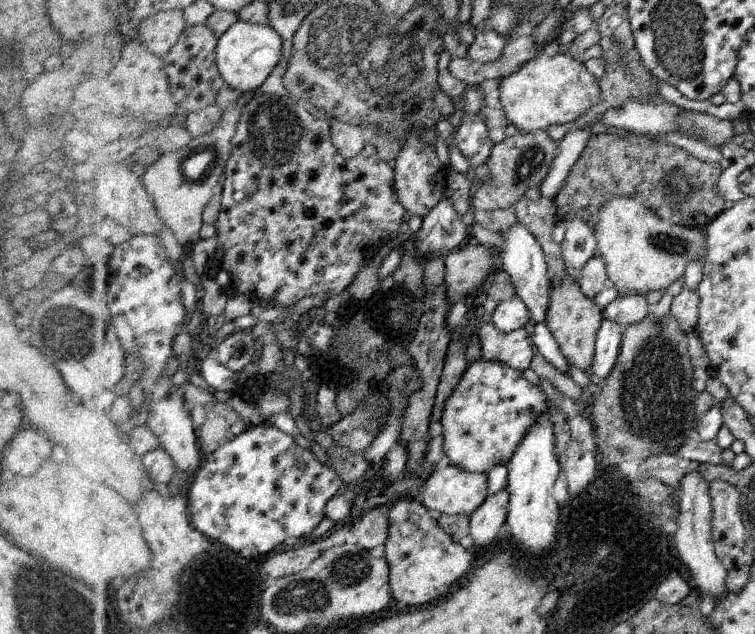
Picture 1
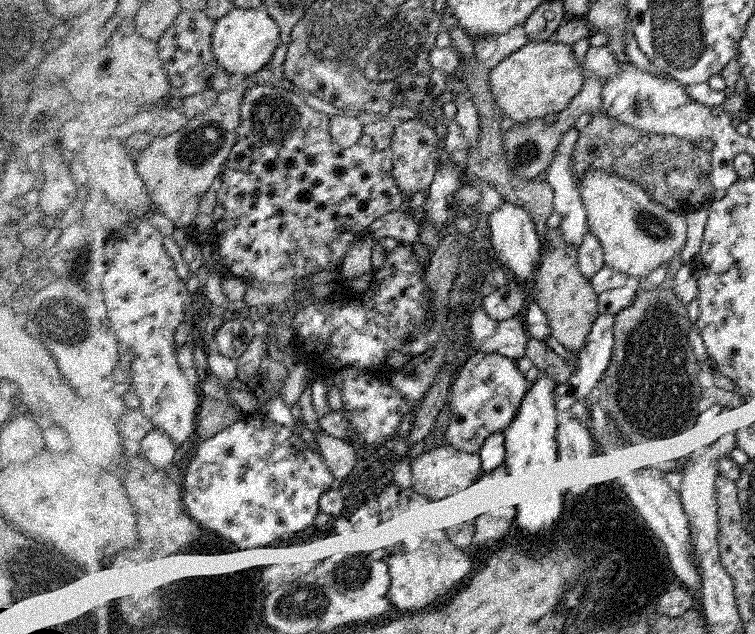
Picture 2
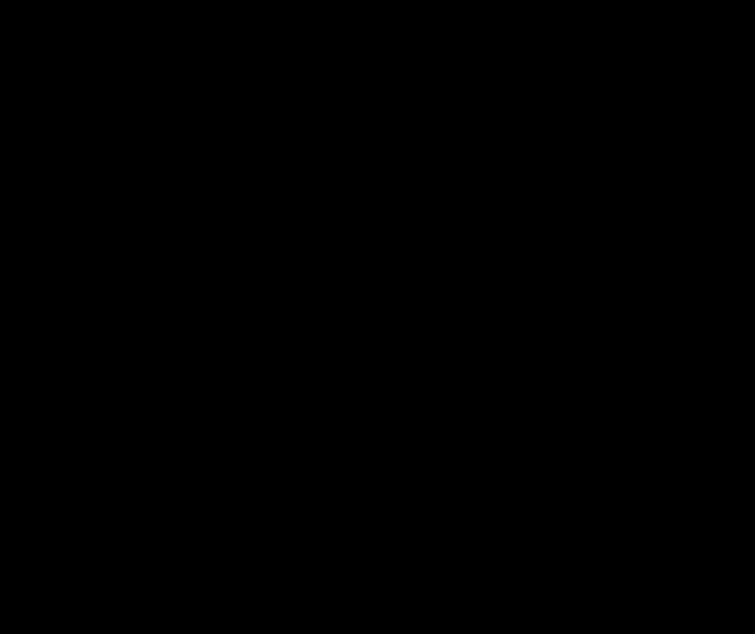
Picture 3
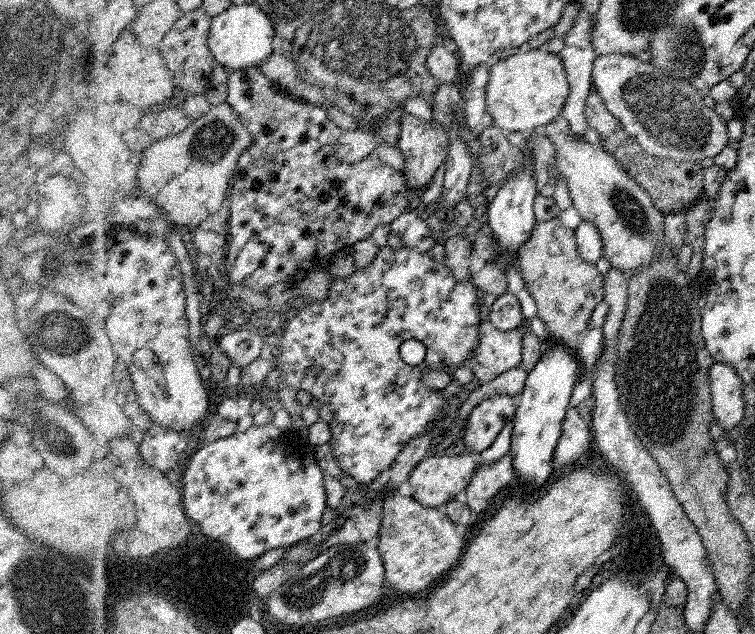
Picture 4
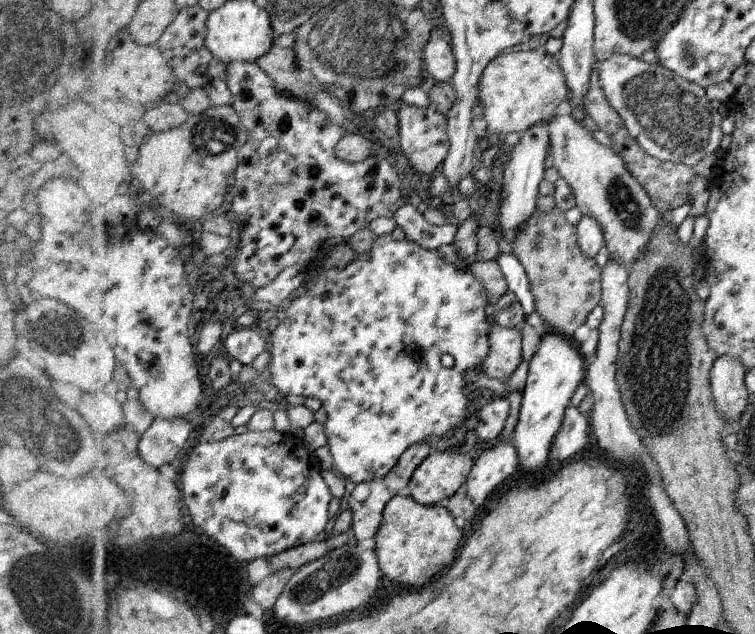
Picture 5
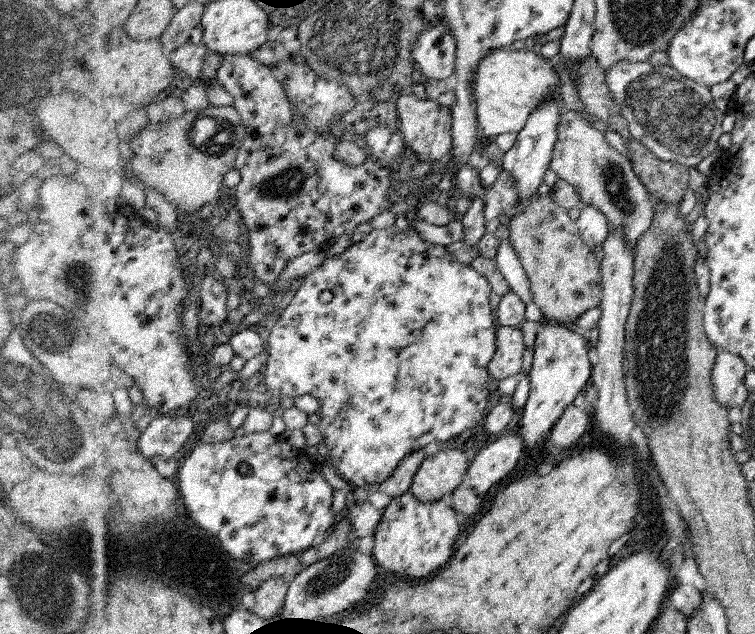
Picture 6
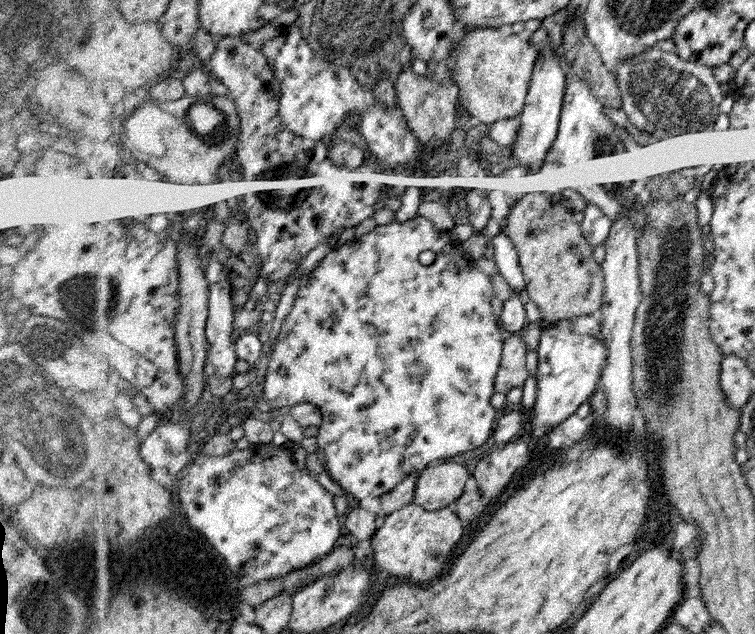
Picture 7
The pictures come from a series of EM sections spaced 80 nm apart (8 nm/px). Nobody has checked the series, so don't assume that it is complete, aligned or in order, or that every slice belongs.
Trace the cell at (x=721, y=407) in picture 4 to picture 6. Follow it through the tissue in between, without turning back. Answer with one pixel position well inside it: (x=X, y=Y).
(x=730, y=371)

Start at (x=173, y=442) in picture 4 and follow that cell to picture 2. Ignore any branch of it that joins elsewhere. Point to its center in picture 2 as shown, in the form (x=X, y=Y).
(x=160, y=450)

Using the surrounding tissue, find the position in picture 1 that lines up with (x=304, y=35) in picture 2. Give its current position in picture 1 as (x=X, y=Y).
(x=306, y=42)

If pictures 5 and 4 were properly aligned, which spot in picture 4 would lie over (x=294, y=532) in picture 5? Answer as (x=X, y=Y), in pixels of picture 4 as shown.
(x=294, y=532)

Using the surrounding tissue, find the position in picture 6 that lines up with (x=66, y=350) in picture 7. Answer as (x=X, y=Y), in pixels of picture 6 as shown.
(x=65, y=340)

